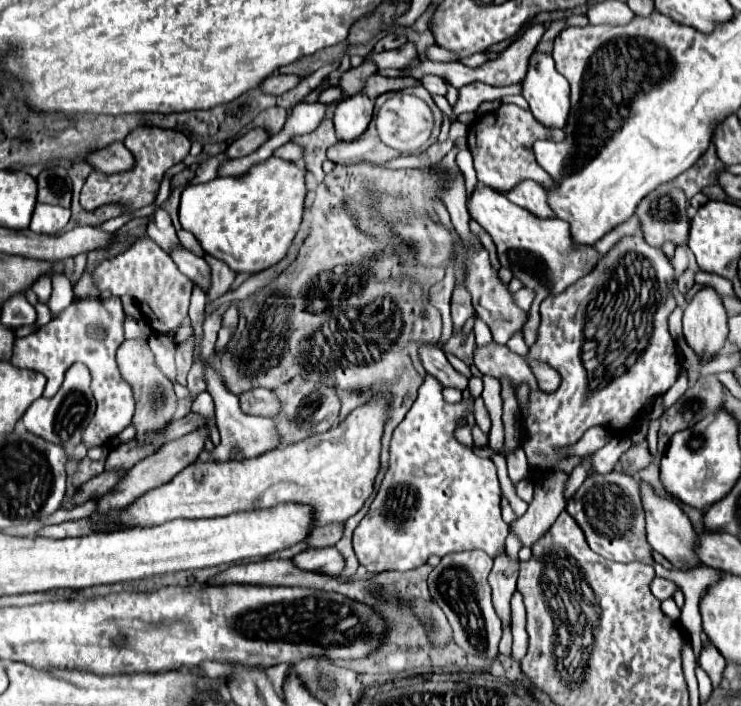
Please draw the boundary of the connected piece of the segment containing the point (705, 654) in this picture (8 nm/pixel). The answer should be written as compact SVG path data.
M703 634L701 638L701 654L699 654L699 666L709 674L711 682L713 682L713 688L719 686L719 680L721 680L721 674L723 674L723 668L725 668L725 658L723 654L715 648L715 644Z

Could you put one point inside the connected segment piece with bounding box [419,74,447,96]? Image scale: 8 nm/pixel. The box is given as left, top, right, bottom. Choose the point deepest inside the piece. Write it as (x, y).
(434, 84)

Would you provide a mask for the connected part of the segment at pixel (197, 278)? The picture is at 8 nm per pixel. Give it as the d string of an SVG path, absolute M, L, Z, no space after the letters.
M181 244L173 246L171 252L169 252L169 256L173 258L173 262L177 264L177 268L179 268L185 276L189 276L189 278L191 278L195 284L199 284L203 290L207 290L207 286L209 286L209 266L207 266L207 262L205 262L203 258L195 256L191 250L187 250L187 248L181 246Z

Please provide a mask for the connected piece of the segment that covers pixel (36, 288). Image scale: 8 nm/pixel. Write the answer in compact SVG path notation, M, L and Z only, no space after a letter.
M41 276L33 286L31 290L37 294L39 302L47 302L49 296L51 296L51 278L49 276Z

